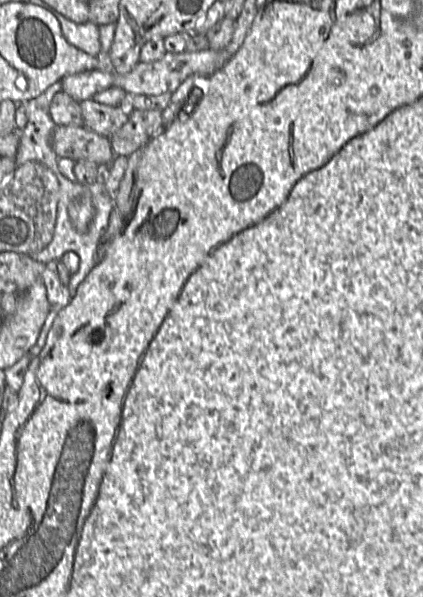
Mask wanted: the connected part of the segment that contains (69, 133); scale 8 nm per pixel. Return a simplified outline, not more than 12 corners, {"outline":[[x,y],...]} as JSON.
{"outline":[[57,126],[58,158],[108,167],[110,138],[84,126]]}

